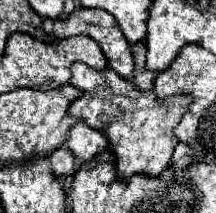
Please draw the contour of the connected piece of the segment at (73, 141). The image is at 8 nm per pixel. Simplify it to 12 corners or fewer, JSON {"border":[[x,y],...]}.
{"border":[[79,122],[67,148],[77,162],[89,162],[109,148],[103,134]]}

